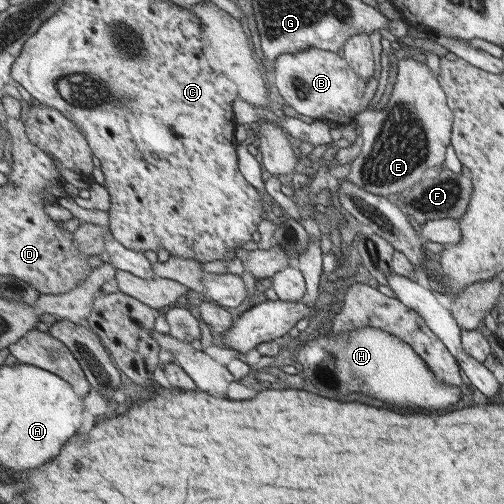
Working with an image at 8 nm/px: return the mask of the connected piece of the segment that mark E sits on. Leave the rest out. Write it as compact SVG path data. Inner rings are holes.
M405 58L397 60L395 84L384 108L372 110L368 106L357 114L355 124L362 140L361 148L350 163L345 180L373 195L387 196L410 189L441 167L449 144L451 112L445 92L441 91L427 66Z

